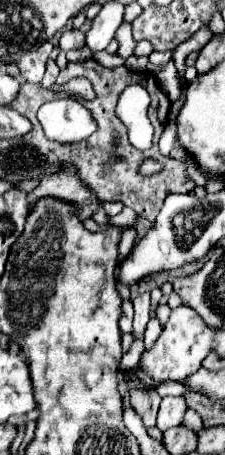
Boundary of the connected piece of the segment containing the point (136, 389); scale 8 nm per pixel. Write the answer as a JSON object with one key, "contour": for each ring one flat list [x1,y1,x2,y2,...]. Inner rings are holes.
{"contour":[[133,378,129,392,131,392,131,406,141,416,145,428,147,430,153,428,161,396,155,390,145,390,145,386,137,378]]}

